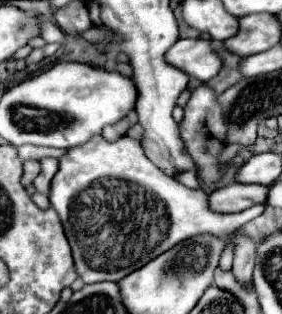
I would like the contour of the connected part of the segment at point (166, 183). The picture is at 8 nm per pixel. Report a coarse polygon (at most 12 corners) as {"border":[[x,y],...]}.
{"border":[[101,134],[51,182],[85,284],[119,282],[175,244],[225,240],[263,206],[209,208],[141,142]]}

